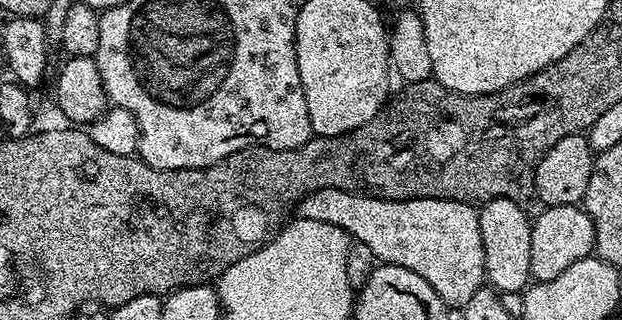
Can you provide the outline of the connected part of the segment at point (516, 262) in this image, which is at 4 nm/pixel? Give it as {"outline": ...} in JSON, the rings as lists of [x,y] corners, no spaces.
{"outline":[[[491,199],[479,208],[482,249],[485,250],[485,273],[489,284],[497,292],[523,292],[532,279],[530,269],[530,237],[532,236],[532,219],[524,212],[525,208],[512,199]]]}

